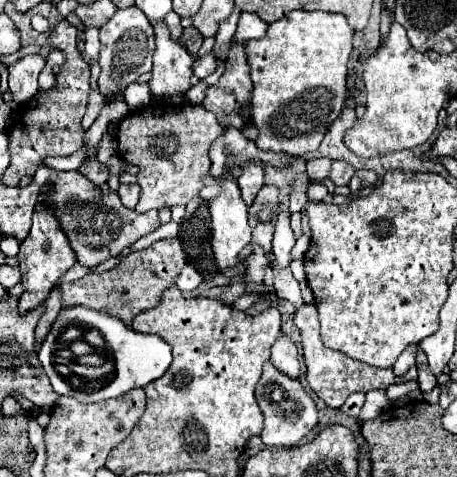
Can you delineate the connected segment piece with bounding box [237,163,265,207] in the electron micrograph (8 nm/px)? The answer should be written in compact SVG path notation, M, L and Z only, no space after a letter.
M255 163L245 165L245 167L243 167L243 175L239 177L237 183L239 183L241 195L243 195L245 203L247 203L247 207L251 207L257 191L265 185L265 183L263 183L263 169L261 169L259 165L255 165Z

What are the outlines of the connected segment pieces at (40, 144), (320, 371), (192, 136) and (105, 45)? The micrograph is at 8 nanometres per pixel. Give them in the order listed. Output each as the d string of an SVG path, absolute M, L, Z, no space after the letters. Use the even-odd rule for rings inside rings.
M61 21L49 35L49 43L41 49L41 55L49 55L51 49L61 49L67 57L67 61L61 65L61 73L57 75L57 87L51 91L43 91L37 93L29 105L31 109L27 109L19 115L13 122L16 122L11 131L9 131L9 151L11 151L11 165L6 169L2 182L7 187L18 186L23 175L33 175L37 171L37 167L41 165L45 155L73 155L75 151L79 151L83 147L83 127L81 127L81 119L85 115L85 107L87 107L87 97L89 97L89 65L85 65L79 49L77 49L77 29L69 23L69 21Z
M307 303L301 305L295 311L295 327L301 333L301 347L303 347L303 357L305 357L305 365L307 365L307 383L309 387L317 393L317 397L321 401L325 401L329 407L339 409L345 399L355 393L355 391L371 391L371 389L387 389L391 383L395 383L395 375L393 369L379 369L373 365L365 365L357 359L351 359L347 355L343 355L341 351L333 351L329 347L323 345L321 337L319 337L319 329L317 329L317 307L315 303Z
M149 105L143 111L127 115L117 129L119 155L139 167L137 183L141 197L137 213L149 209L187 205L203 189L203 177L209 173L209 147L223 133L215 115L201 105Z
M139 7L119 9L103 27L101 27L101 51L99 51L99 91L105 99L123 93L137 77L145 71L151 71L155 53L155 31Z

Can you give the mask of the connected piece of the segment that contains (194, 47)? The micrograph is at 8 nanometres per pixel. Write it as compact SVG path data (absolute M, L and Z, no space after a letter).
M187 27L187 29L183 29L181 43L185 43L187 51L191 51L193 57L195 57L197 51L199 51L199 47L201 47L201 43L203 43L203 37L201 37L201 33L195 27Z

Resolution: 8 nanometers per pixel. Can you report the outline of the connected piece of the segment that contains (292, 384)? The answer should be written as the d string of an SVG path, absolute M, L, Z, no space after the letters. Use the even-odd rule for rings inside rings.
M271 361L263 365L263 375L255 387L255 399L265 415L265 427L261 431L261 439L267 447L295 447L301 439L317 425L317 409L313 399L305 393L299 379L291 379Z

